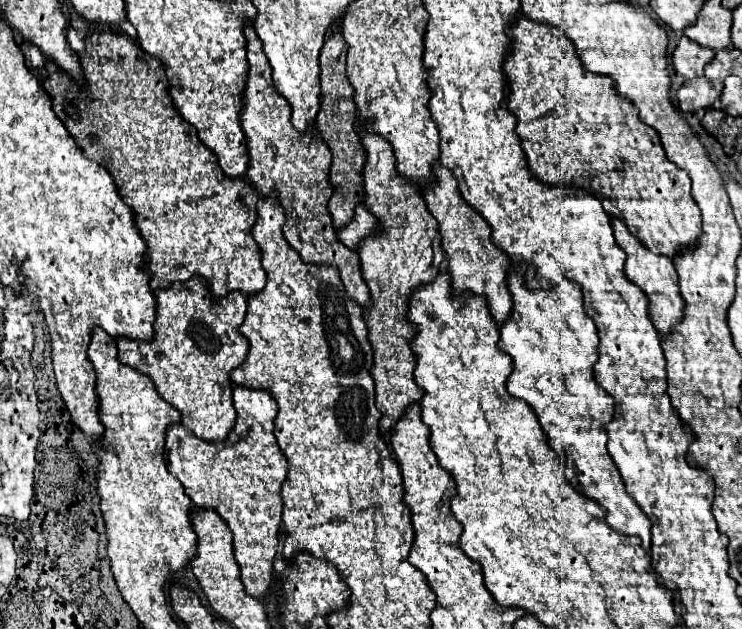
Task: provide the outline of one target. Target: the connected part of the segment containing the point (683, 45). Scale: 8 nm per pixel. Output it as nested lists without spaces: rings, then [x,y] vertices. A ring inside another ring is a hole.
[[[683,36],[679,40],[679,46],[673,52],[673,66],[681,76],[697,78],[697,76],[703,76],[703,68],[713,58],[713,54],[715,50],[703,48]]]

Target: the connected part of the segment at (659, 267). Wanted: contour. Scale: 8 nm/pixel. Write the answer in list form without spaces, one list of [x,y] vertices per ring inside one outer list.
[[[611,218],[611,228],[613,228],[613,234],[615,234],[615,240],[617,240],[617,246],[627,254],[627,260],[625,260],[625,276],[629,278],[629,282],[633,282],[635,286],[639,286],[645,296],[649,298],[649,316],[651,316],[651,322],[653,326],[657,328],[657,332],[661,336],[669,334],[671,332],[671,326],[675,326],[677,322],[681,322],[683,318],[683,308],[685,308],[685,302],[679,294],[679,280],[677,280],[677,272],[675,272],[675,266],[669,258],[665,256],[657,256],[653,252],[649,252],[629,230],[627,226],[617,220],[617,218]]]

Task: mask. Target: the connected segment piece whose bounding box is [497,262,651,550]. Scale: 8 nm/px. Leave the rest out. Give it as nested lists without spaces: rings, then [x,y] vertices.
[[[525,262],[517,270],[509,270],[507,288],[513,298],[509,318],[499,326],[501,352],[513,360],[513,372],[507,378],[507,392],[525,400],[539,418],[539,424],[553,452],[563,452],[561,464],[565,476],[575,488],[607,508],[607,524],[617,532],[641,538],[641,546],[651,546],[651,522],[643,510],[627,494],[623,478],[607,454],[605,424],[613,420],[615,402],[595,382],[593,364],[597,362],[597,330],[595,322],[585,314],[581,286],[567,282],[549,290],[529,290],[523,282]]]

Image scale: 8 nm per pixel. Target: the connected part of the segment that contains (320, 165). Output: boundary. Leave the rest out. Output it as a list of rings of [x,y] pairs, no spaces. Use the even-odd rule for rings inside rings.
[[[249,22],[245,24],[243,32],[247,38],[249,60],[245,108],[241,108],[241,126],[245,130],[249,146],[247,176],[263,196],[267,196],[271,190],[277,190],[279,202],[287,216],[287,222],[283,224],[283,236],[287,238],[291,248],[295,248],[305,262],[335,264],[339,268],[347,294],[359,304],[365,304],[369,302],[369,290],[359,268],[359,256],[337,242],[331,214],[327,210],[327,202],[333,194],[333,186],[329,184],[331,150],[329,146],[325,146],[319,132],[299,132],[295,126],[291,126],[291,106],[281,94],[277,94],[273,86],[271,66],[263,52],[261,40],[257,38]],[[329,240],[335,242],[329,244]]]

